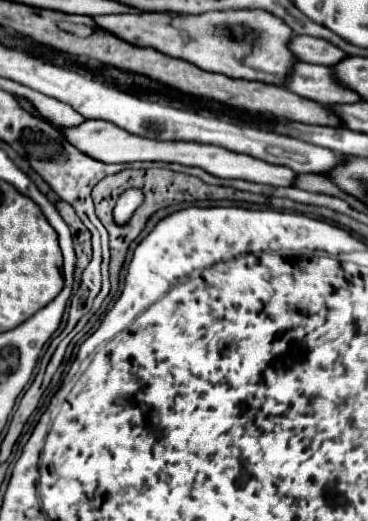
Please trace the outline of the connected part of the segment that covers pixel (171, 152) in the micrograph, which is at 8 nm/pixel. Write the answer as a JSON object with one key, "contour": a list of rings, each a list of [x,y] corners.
{"contour":[[[85,120],[79,128],[67,128],[63,130],[67,140],[79,148],[83,154],[93,156],[95,160],[101,160],[105,164],[127,164],[135,160],[149,160],[149,162],[177,162],[183,166],[197,166],[205,172],[217,176],[217,178],[239,178],[247,182],[257,184],[269,184],[269,186],[295,186],[295,172],[287,166],[277,166],[263,162],[259,158],[231,152],[221,146],[213,144],[199,144],[199,142],[185,142],[185,140],[153,140],[143,138],[137,134],[131,134],[111,122],[105,120]]]}

